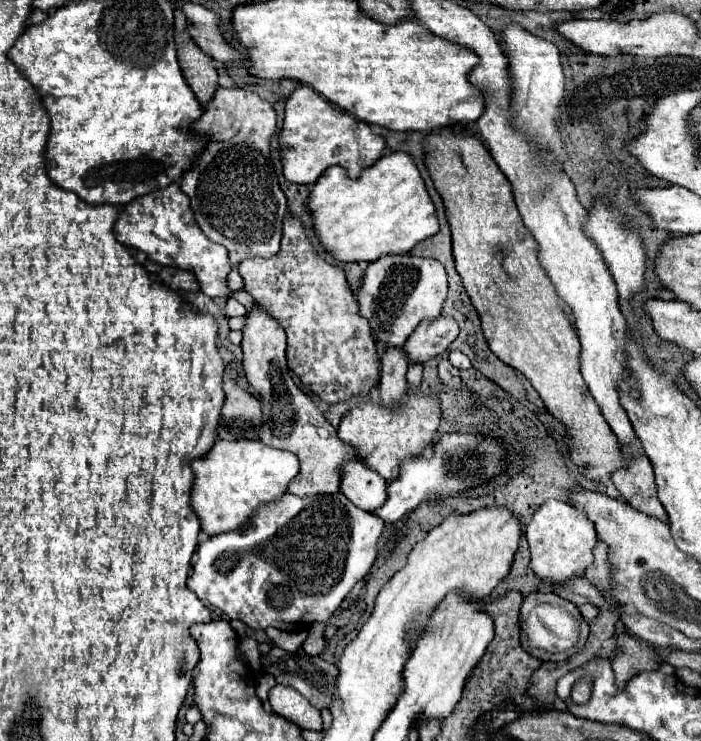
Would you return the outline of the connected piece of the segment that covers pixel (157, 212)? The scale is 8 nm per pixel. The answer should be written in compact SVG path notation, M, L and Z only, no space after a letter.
M173 182L163 190L149 192L147 196L135 198L129 204L125 204L119 220L115 222L115 234L121 244L145 252L153 262L193 270L199 280L201 292L205 292L207 296L211 298L231 296L227 288L227 274L229 270L233 270L233 264L229 262L227 248L211 242L203 234L203 230L195 222L191 202L187 194L181 192L179 184Z

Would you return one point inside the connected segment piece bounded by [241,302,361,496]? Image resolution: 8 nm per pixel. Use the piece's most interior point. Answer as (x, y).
(291, 421)

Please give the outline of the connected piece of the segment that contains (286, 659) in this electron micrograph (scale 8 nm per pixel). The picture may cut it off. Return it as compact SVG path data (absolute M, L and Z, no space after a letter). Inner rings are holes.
M271 648L267 656L261 656L261 668L267 674L273 674L279 684L295 688L299 694L303 694L315 708L329 708L331 696L333 696L333 684L337 678L337 666L331 662L325 662L323 658L311 658L303 650L299 652L285 652L281 648Z

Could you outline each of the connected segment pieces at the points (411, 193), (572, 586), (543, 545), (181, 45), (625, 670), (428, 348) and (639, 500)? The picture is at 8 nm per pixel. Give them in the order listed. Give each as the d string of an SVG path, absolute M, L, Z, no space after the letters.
M407 152L385 154L359 178L347 178L347 170L331 166L313 184L309 208L323 248L341 262L375 262L383 254L405 254L439 232L435 206L413 156Z
M573 578L563 586L557 586L557 594L569 602L573 602L575 606L583 606L587 602L595 604L595 606L603 606L603 596L593 590L593 586L585 580L585 578Z
M561 500L543 502L539 510L533 514L531 522L527 524L525 536L531 550L531 570L541 580L551 580L559 584L577 576L587 566L591 566L593 546L597 542L595 526L583 510L575 508L569 502L561 502Z
M179 8L175 10L175 44L183 76L195 92L197 100L205 106L211 100L211 94L215 92L217 70L213 66L213 58L205 54L189 36L187 18Z
M621 632L617 638L617 652L611 658L611 668L615 672L615 682L619 682L619 688L627 684L627 678L659 670L663 664L661 654L645 640L633 636L631 632Z
M447 314L437 316L435 320L423 320L417 330L407 338L403 350L407 352L409 362L425 364L427 360L439 356L449 348L457 338L459 324Z
M645 454L631 456L625 468L619 468L611 474L611 480L629 506L643 514L655 516L661 522L667 522L665 508L657 498L653 468Z

